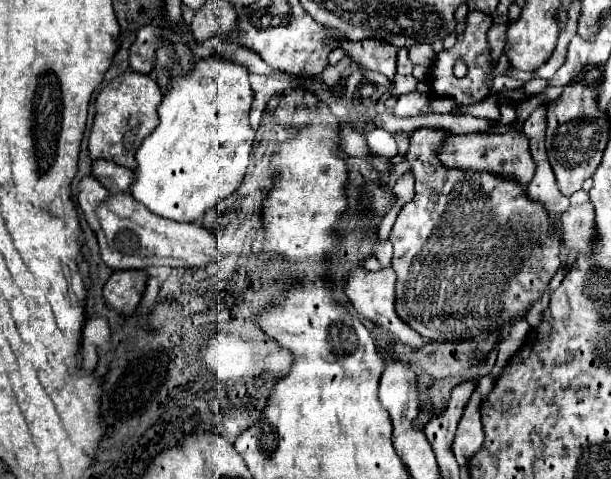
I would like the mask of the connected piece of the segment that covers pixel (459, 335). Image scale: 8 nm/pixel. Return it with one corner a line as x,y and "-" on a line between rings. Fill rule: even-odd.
419,129
409,143
407,159
413,165
415,197
403,205
389,237
393,243
391,269
397,273
395,311
403,323
429,341
481,341
489,329
523,315
539,299
561,265
561,247
547,211
541,203
527,199
523,185
491,173
441,167
433,149
443,137
445,133

